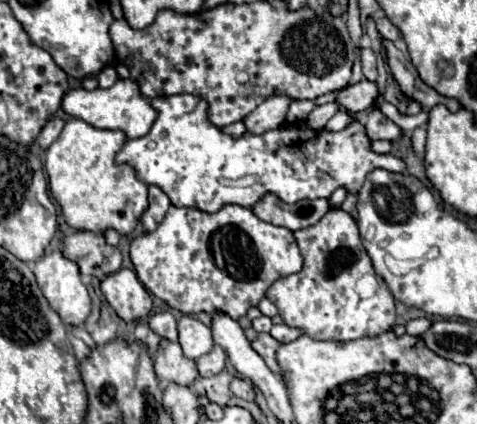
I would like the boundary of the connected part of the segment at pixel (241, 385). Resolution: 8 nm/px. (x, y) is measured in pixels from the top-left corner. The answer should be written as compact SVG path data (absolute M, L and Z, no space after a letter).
M236 377L236 379L230 383L230 389L232 389L232 393L234 393L236 397L246 399L246 401L254 401L254 397L256 397L256 389L254 389L252 381L246 379L246 377Z

